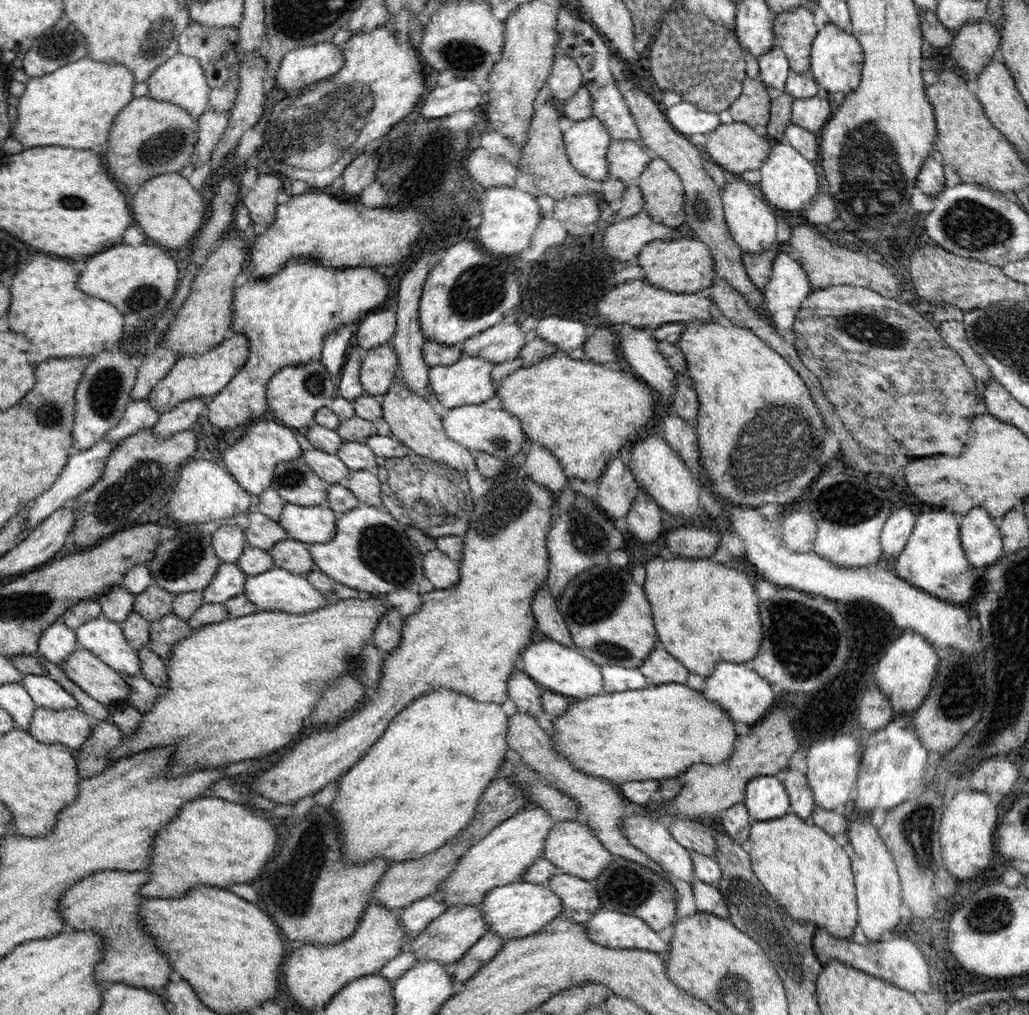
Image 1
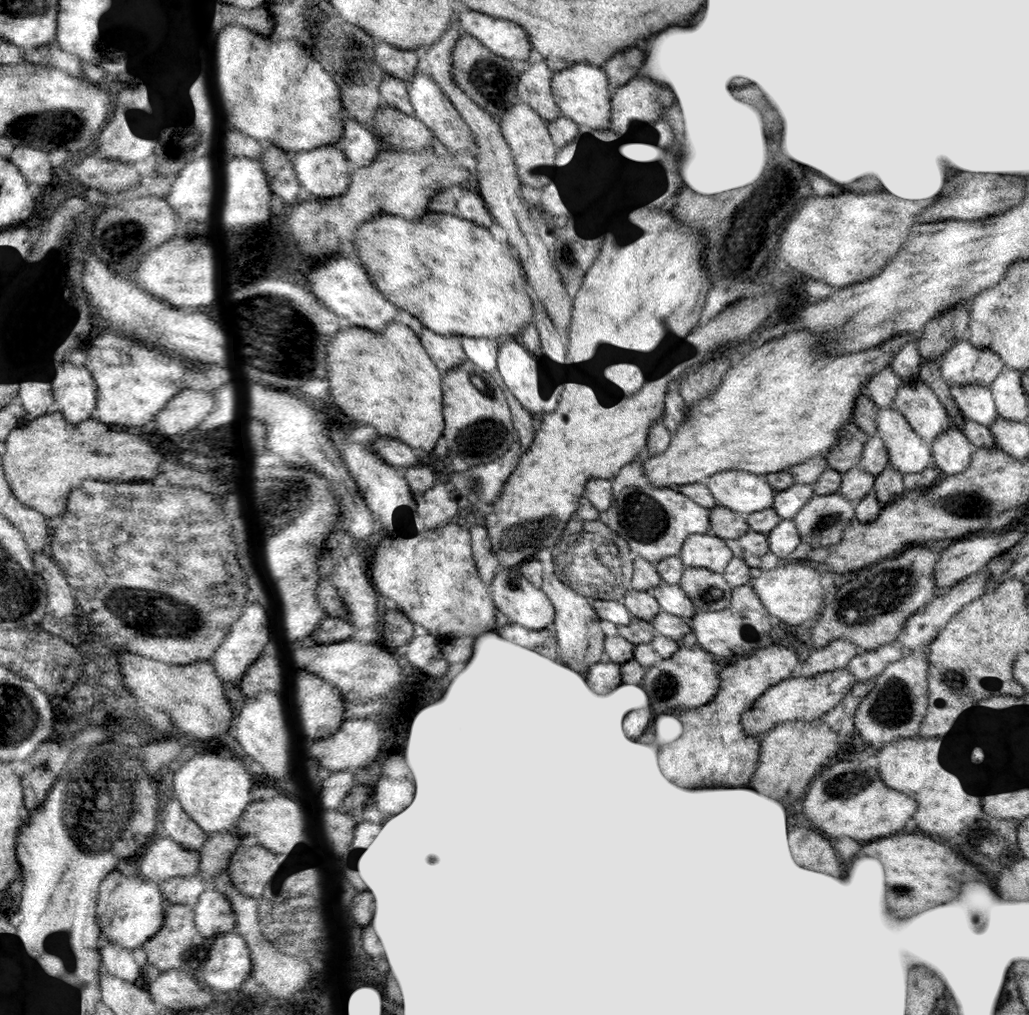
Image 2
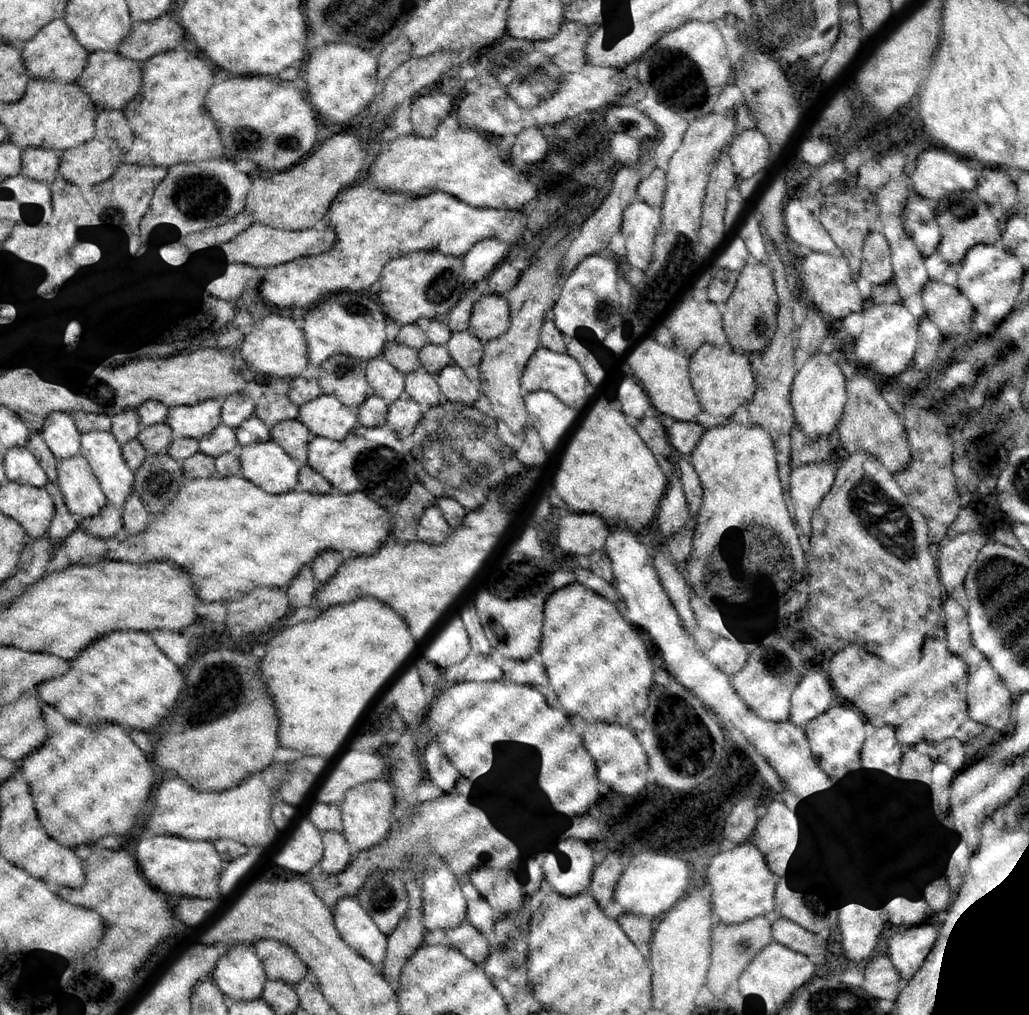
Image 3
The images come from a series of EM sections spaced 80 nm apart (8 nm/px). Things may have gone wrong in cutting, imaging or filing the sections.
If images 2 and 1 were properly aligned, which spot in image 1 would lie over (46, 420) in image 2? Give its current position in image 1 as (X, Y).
(1000, 505)

